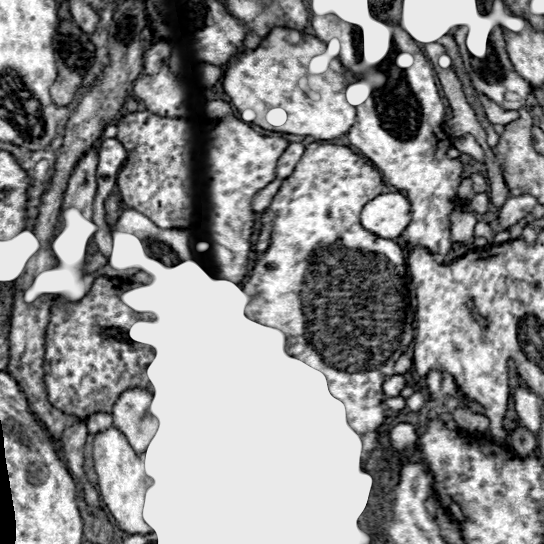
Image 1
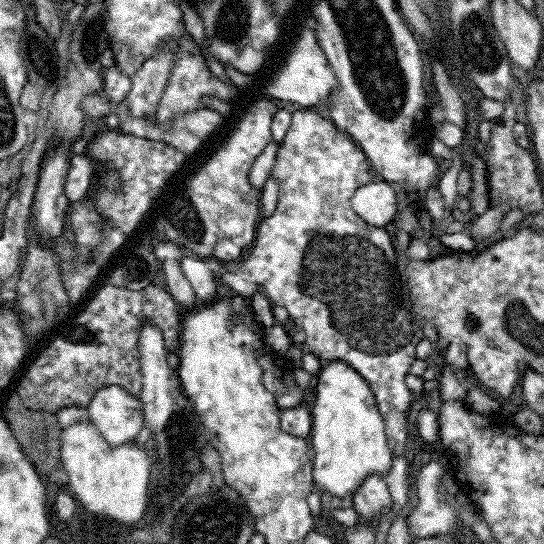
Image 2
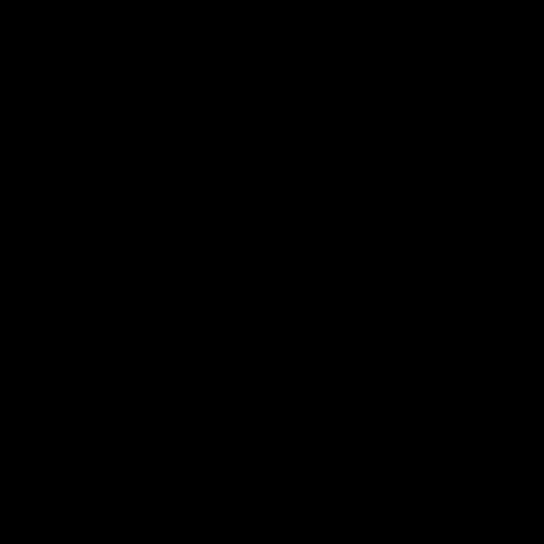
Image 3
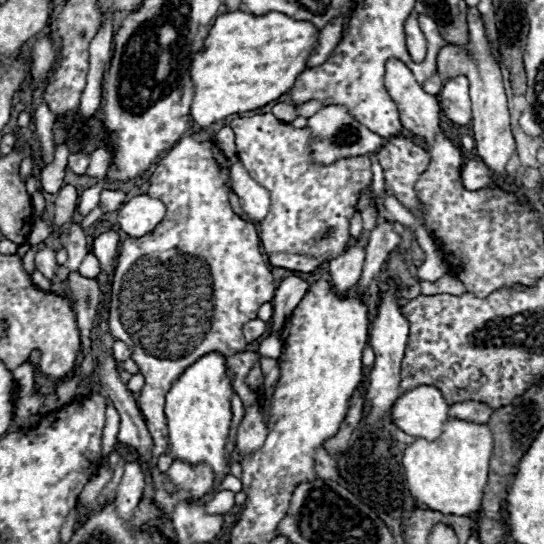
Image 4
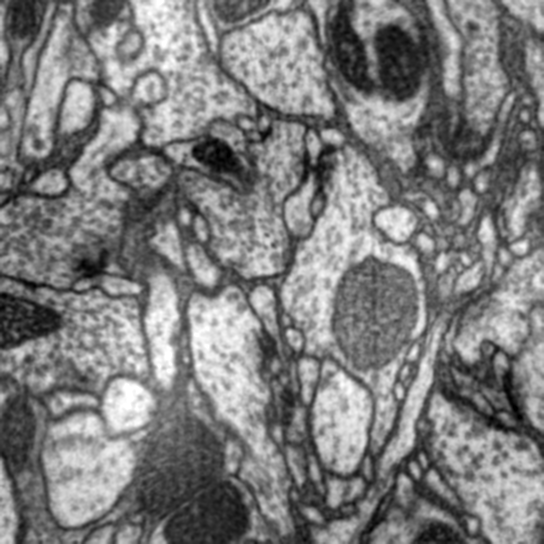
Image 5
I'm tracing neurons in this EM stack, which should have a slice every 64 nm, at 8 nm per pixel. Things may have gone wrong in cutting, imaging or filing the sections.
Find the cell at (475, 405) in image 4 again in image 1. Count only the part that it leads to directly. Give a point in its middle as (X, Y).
(97, 422)

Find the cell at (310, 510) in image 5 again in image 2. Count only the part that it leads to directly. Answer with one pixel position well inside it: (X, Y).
(348, 517)

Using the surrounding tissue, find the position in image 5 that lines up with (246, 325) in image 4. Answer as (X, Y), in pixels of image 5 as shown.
(302, 336)

